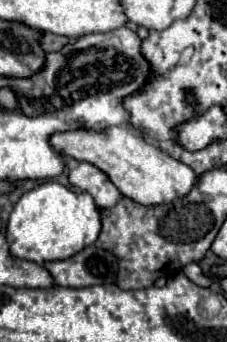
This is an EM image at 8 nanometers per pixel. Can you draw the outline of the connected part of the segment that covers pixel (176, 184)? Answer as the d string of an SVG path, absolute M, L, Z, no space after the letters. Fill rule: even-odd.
M108 128L108 132L64 132L64 136L52 136L52 146L60 148L64 156L98 166L124 196L142 206L172 204L174 200L188 196L198 184L198 174L190 166L150 144L138 132L134 134L130 128Z

